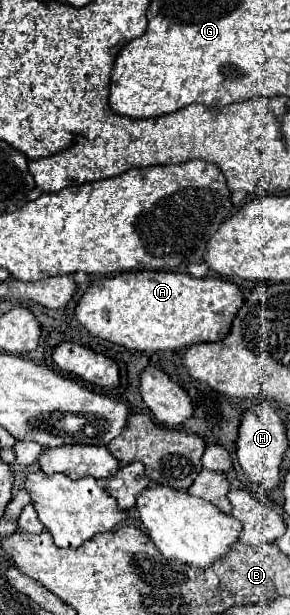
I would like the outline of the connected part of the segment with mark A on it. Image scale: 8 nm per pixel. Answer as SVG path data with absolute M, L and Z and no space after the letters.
M127 271L111 277L101 277L91 281L83 297L75 307L77 321L93 335L115 345L133 351L165 351L165 349L185 349L193 343L221 341L229 333L229 325L243 303L239 287L231 281L217 277L189 277L185 273L173 271Z

